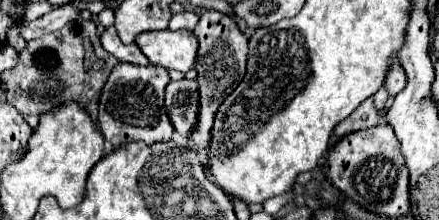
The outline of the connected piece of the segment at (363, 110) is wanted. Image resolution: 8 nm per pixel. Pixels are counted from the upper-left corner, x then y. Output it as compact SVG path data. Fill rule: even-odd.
M373 99L363 101L345 121L341 121L341 125L337 125L337 129L333 131L333 141L329 147L333 147L341 137L345 137L345 133L355 133L357 129L369 129L369 127L377 127L381 121L377 109L373 107Z

